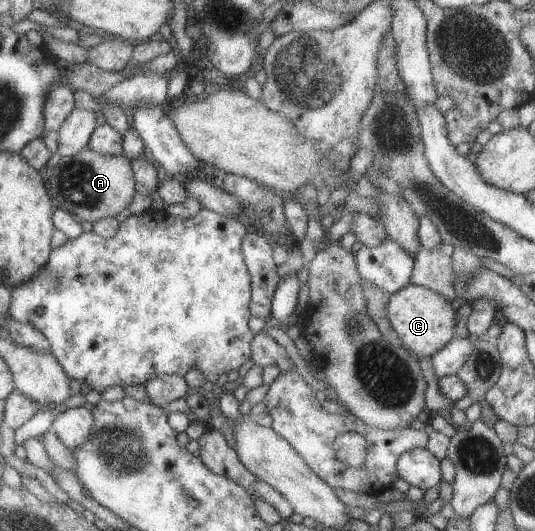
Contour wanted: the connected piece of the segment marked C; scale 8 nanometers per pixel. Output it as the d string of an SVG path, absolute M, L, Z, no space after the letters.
M409 284L390 294L386 304L386 314L392 329L401 339L402 347L415 356L431 357L451 338L455 337L455 303L445 299L426 287Z

